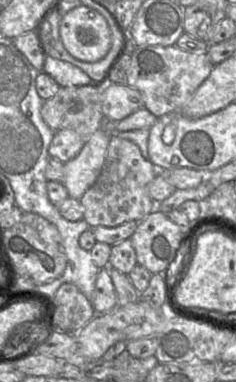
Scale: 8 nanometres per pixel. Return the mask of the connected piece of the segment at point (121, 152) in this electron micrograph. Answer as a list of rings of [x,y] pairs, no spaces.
[[[111,136],[100,175],[80,198],[83,219],[90,227],[115,227],[130,220],[143,220],[156,207],[147,194],[147,185],[155,175],[155,166],[143,158],[135,143]]]

